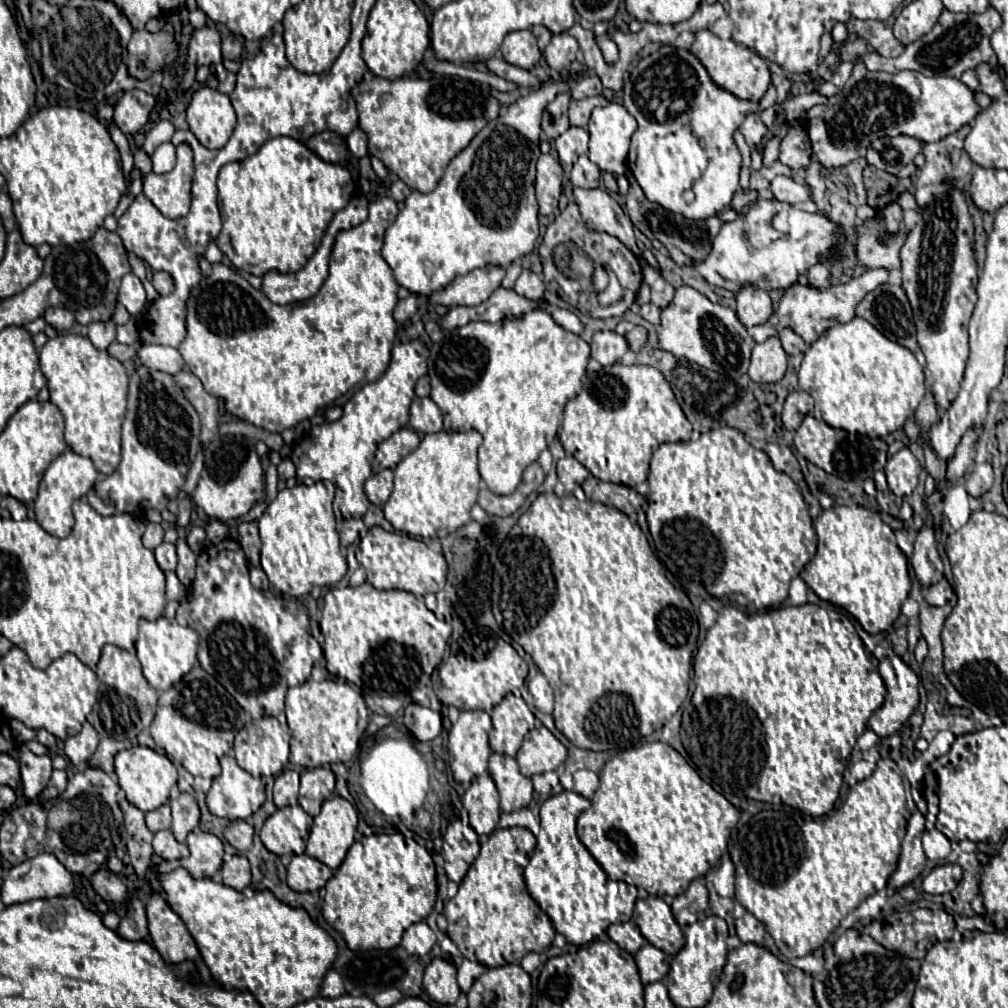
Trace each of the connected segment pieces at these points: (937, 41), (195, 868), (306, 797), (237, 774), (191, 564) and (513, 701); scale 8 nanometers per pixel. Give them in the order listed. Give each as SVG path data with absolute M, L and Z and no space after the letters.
M988 7L982 15L976 13L952 13L948 9L942 11L938 23L932 27L930 33L920 37L918 41L910 43L904 53L896 59L882 57L880 53L872 51L864 55L864 65L870 71L886 71L886 73L898 73L904 69L918 71L922 75L946 75L946 77L960 77L964 71L974 69L978 63L988 63L992 67L998 65L996 53L990 47L992 33L1002 25L1002 17L994 7Z
M196 829L188 833L186 845L190 849L190 855L178 861L162 863L160 873L170 873L176 867L184 867L194 879L202 879L202 877L212 877L216 871L220 871L224 847L216 835Z
M324 767L308 769L300 775L300 797L298 803L308 815L318 815L322 803L334 791L334 773Z
M232 755L220 757L222 773L214 777L210 791L206 793L206 805L212 815L226 819L246 819L252 815L248 783L250 773L238 767Z
M176 543L176 553L178 556L176 575L183 585L189 586L195 577L196 557L186 543Z
M525 682L520 689L506 694L502 703L494 707L492 711L493 729L489 733L492 752L514 757L522 745L524 735L534 727L534 721L536 721L534 729L544 727L542 722L532 715L530 708L528 709L528 694L530 692Z

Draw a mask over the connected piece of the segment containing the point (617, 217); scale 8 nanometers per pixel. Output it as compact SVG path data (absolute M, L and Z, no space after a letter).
M576 187L574 201L580 207L586 229L604 231L618 237L626 247L634 249L634 253L640 257L640 249L636 247L630 217L626 217L622 207L606 191Z

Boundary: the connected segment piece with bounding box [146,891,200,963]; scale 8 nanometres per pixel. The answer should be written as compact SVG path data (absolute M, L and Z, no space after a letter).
M152 891L146 901L148 929L152 937L152 945L168 963L178 961L200 961L198 947L186 929L184 921L170 909L166 899Z

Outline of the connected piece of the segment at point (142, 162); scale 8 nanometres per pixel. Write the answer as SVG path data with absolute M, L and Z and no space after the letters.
M138 149L138 151L134 153L134 163L136 163L138 171L142 173L142 177L144 177L144 175L148 175L148 173L152 171L152 159L150 159L150 157L148 157L148 153L144 153L142 149Z

